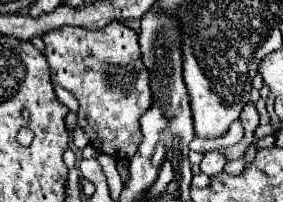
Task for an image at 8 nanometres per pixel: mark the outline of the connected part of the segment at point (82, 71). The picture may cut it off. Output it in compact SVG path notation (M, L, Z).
M112 21L110 25L98 31L80 29L80 27L60 27L58 31L44 33L42 39L44 39L44 55L50 65L52 83L58 83L62 89L70 91L78 99L80 103L78 125L90 137L90 145L100 153L114 157L116 161L132 159L134 153L138 151L138 145L142 143L138 119L150 107L152 101L148 87L148 71L140 59L138 35L120 21Z

